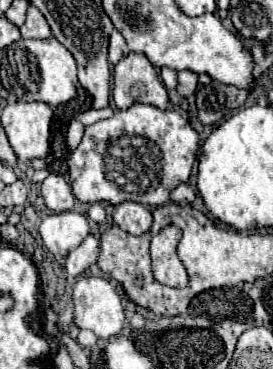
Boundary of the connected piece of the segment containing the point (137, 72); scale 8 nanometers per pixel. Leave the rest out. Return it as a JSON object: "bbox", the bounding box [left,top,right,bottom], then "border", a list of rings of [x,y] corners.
{"bbox":[113,54,169,110],"border":[[[129,54],[113,70],[113,102],[119,110],[129,108],[133,102],[167,108],[169,96],[161,76],[143,54]]]}

